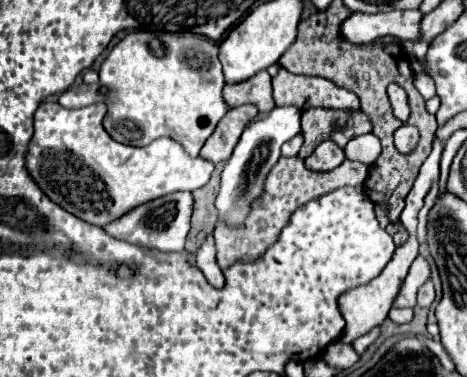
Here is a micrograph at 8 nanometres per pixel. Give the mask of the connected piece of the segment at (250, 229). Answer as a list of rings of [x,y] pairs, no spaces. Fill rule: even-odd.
[[[370,132],[370,134],[352,138],[344,148],[344,154],[348,160],[344,160],[338,168],[334,168],[330,172],[308,170],[304,166],[304,162],[298,158],[280,158],[276,162],[276,166],[272,168],[272,172],[268,174],[268,180],[264,184],[266,192],[264,192],[262,204],[256,204],[256,208],[252,208],[252,216],[248,216],[248,224],[244,224],[244,228],[240,228],[240,232],[236,232],[236,228],[224,228],[224,224],[216,224],[214,240],[216,240],[218,266],[222,270],[226,270],[236,262],[258,260],[278,240],[282,228],[288,224],[290,216],[298,208],[302,208],[310,200],[318,200],[320,196],[332,192],[332,190],[338,190],[344,186],[354,186],[354,188],[362,186],[368,176],[368,166],[378,158],[381,150],[380,140]],[[352,160],[358,160],[358,162],[352,162]]]

